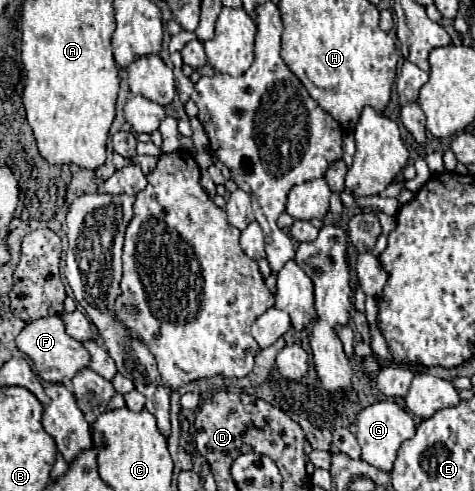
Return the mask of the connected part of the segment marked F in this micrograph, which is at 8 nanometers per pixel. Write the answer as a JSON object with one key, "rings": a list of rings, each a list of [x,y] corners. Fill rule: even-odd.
{"rings":[[[48,316],[28,322],[16,338],[16,348],[32,360],[38,376],[46,382],[70,382],[74,374],[86,368],[90,362],[90,356],[86,354],[84,346],[66,334],[60,316]]]}

